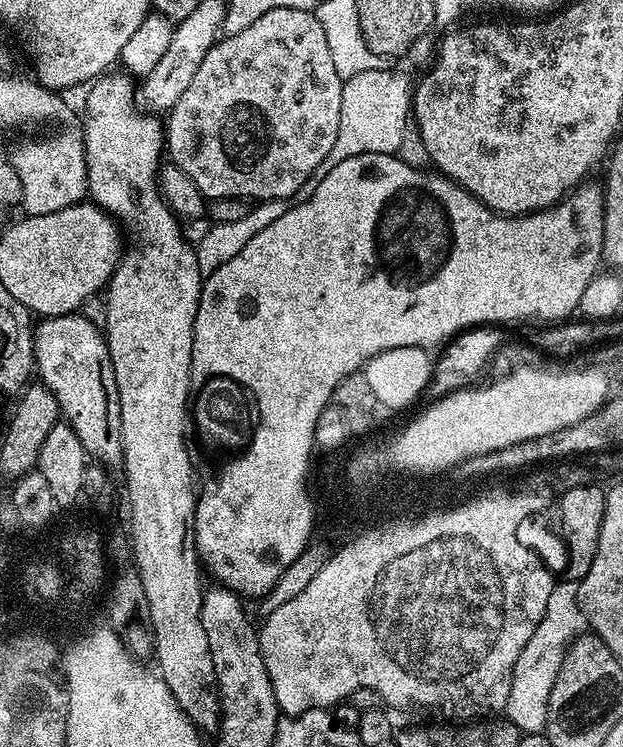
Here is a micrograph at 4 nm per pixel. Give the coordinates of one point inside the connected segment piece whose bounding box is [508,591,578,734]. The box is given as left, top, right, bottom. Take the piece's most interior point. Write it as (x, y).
(533, 676)

